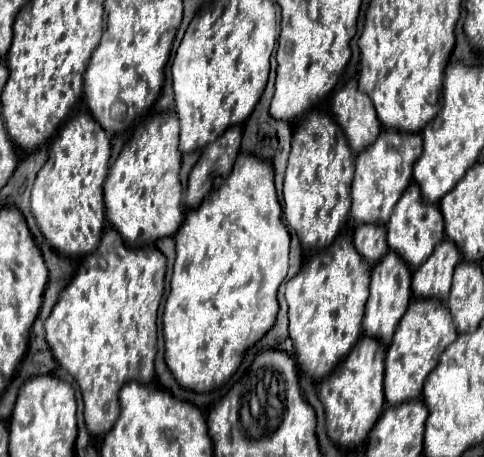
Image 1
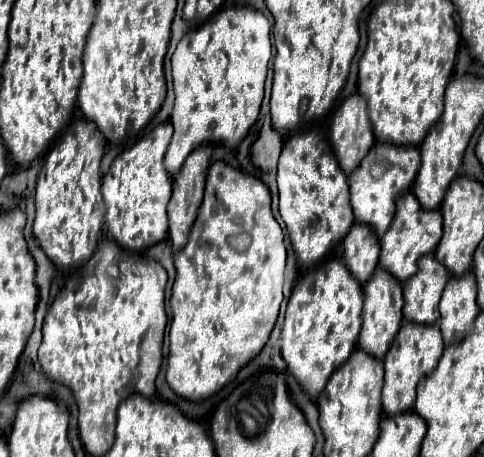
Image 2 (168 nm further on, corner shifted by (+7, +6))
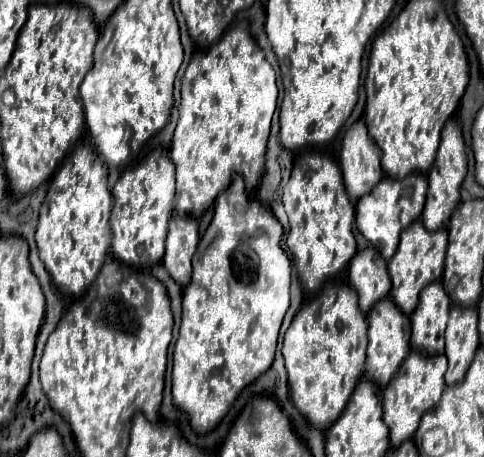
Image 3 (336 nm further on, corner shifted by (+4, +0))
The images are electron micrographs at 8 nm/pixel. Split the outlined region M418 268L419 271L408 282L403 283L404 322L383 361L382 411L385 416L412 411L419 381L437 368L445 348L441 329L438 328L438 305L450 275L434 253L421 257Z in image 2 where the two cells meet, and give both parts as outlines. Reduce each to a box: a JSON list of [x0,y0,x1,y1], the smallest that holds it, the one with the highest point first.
[[403,253,450,326],[382,322,444,416]]

